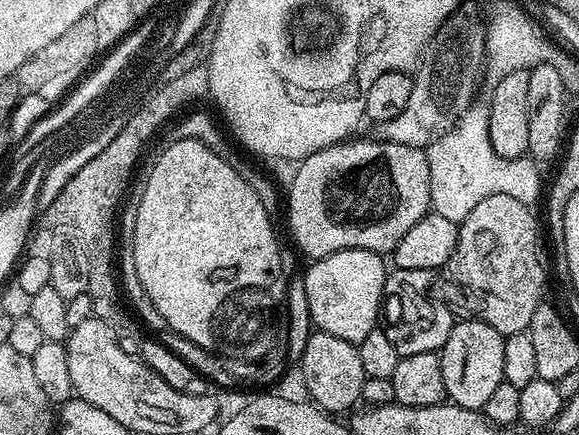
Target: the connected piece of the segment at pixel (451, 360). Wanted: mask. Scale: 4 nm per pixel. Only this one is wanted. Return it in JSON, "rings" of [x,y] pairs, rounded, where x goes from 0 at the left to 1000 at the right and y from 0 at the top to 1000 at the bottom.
{"rings":[[[794,733],[779,752],[775,777],[758,809],[772,920],[789,933],[829,943],[838,933],[838,922],[851,908],[851,897],[858,897],[858,887],[872,878],[870,766],[857,747],[834,736]]]}

